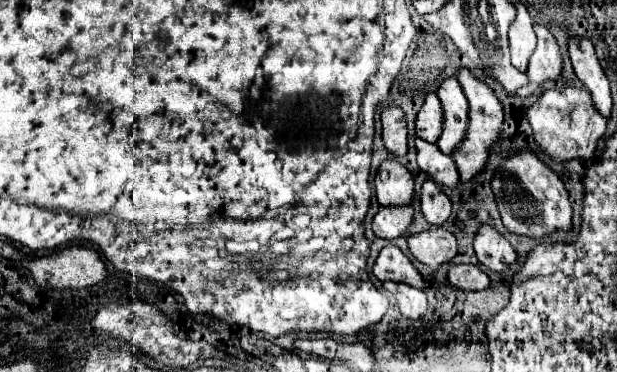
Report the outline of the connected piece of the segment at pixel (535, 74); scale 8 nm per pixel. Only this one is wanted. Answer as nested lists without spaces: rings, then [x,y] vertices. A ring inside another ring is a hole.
[[[534,25],[534,31],[538,37],[538,45],[534,55],[530,57],[526,71],[530,83],[516,91],[516,95],[520,97],[530,97],[534,89],[544,85],[546,81],[556,81],[562,75],[562,53],[558,49],[554,35],[542,25]]]

